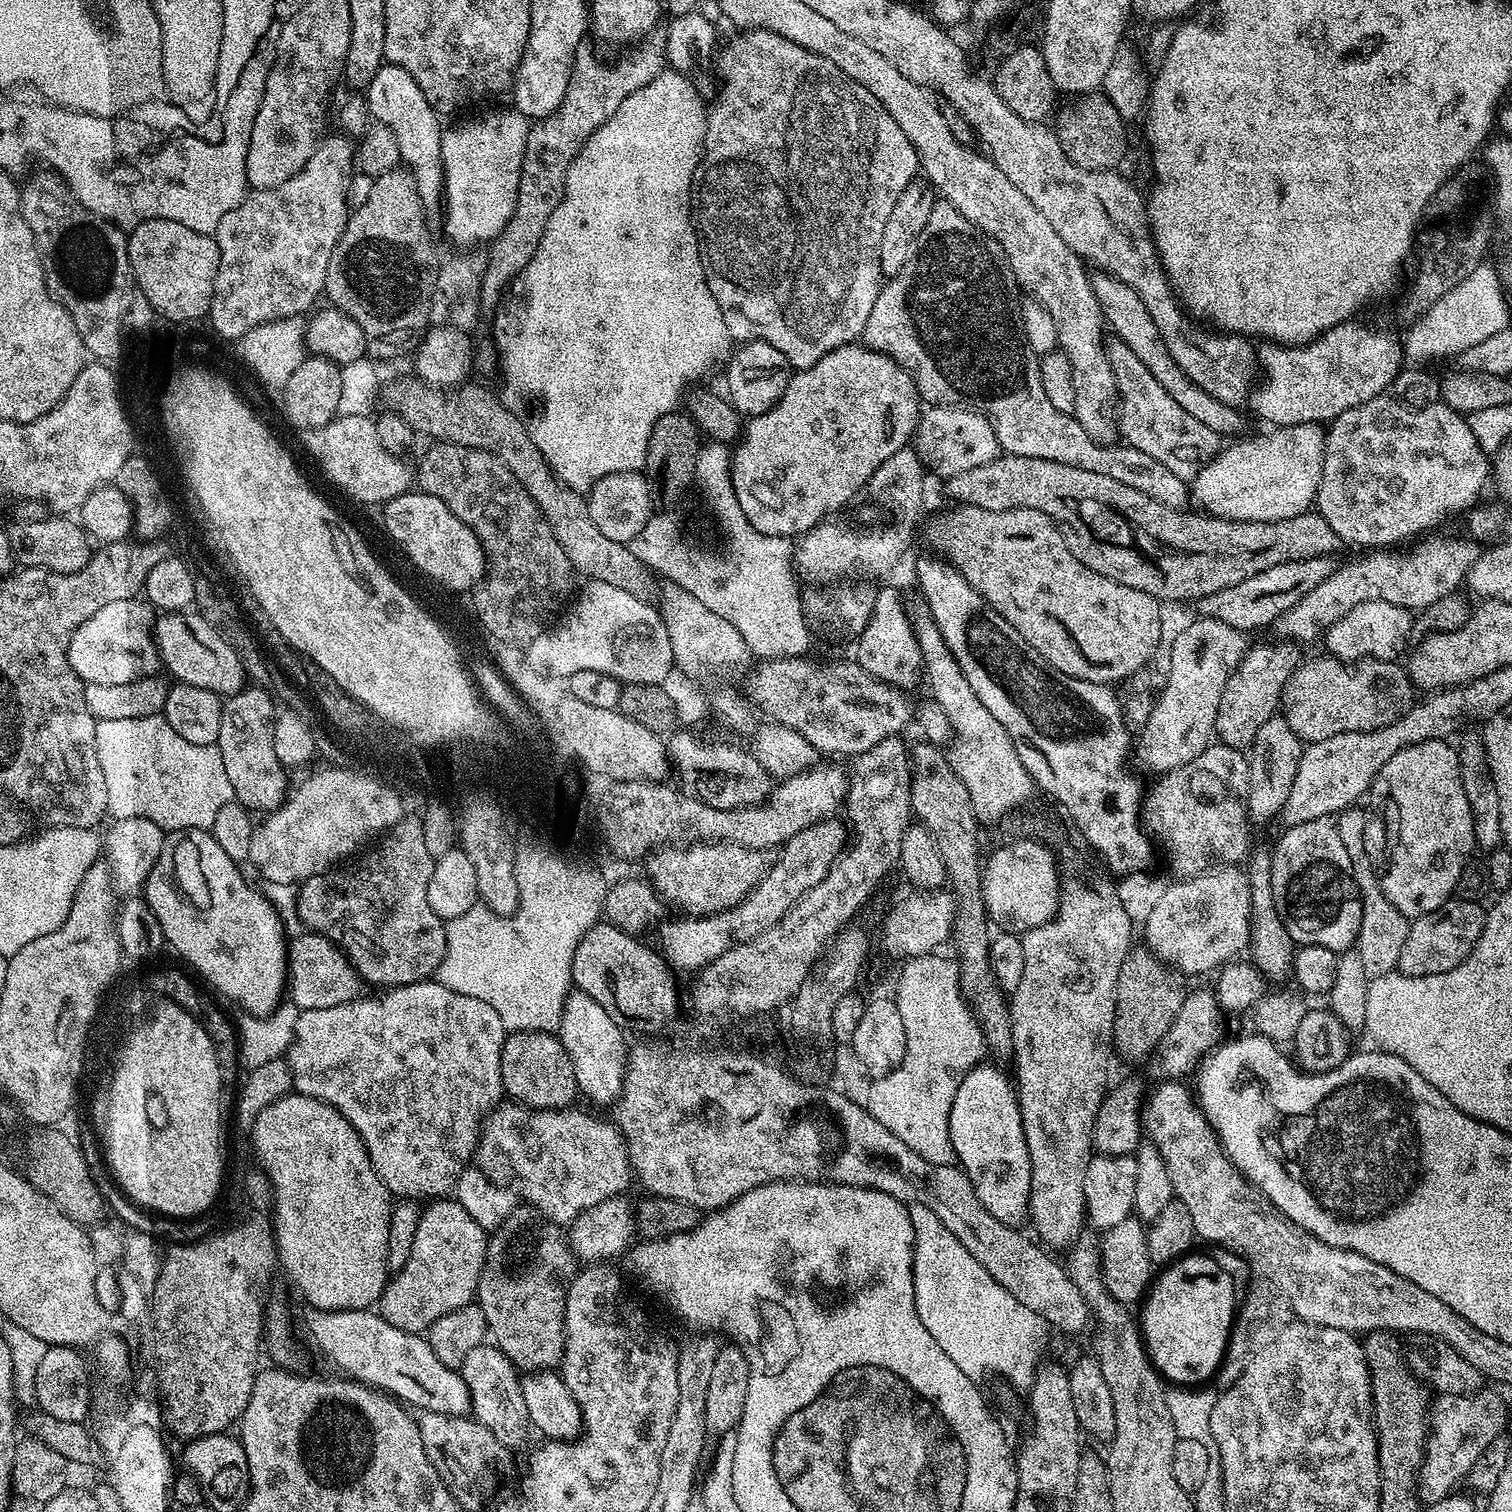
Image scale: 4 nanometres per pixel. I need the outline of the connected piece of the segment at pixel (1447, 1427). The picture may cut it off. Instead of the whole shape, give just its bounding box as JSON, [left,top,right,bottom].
[1418,1390,1508,1505]

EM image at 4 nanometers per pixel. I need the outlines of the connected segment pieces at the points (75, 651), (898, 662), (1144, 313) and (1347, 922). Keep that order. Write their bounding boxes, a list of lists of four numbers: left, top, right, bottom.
[[68,596,162,685],[855,588,925,689],[1090,271,1244,437],[1271,816,1362,954]]

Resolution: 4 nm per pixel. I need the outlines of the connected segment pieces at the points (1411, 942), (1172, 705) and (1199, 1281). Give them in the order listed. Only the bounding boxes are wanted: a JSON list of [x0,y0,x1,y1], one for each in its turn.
[[1398,898,1485,976],[1134,619,1250,774],[1142,1255,1238,1386]]

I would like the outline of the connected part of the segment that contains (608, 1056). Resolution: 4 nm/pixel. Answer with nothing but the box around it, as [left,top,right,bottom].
[558,990,630,1106]

